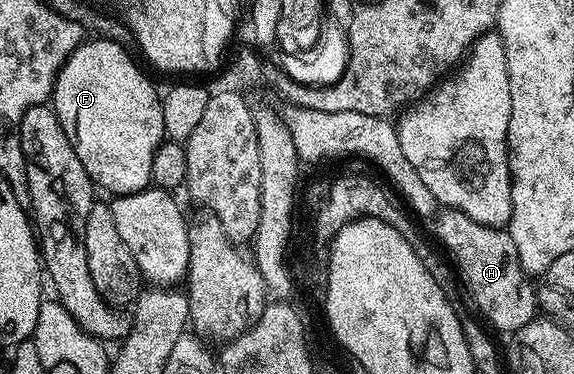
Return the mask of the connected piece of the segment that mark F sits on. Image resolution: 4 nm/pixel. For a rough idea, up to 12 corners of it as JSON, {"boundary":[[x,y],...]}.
{"boundary":[[87,39],[52,107],[90,183],[151,187],[160,92],[123,45]]}

